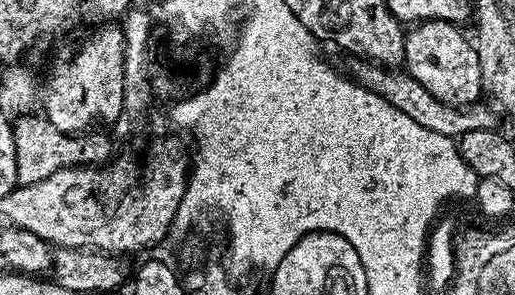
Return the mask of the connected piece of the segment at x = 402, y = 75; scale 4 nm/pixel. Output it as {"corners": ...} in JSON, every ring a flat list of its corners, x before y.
{"corners":[[354,58,349,62,351,63,350,69,348,69,349,75,357,84,372,90,377,96,384,98,392,106,396,106,396,110,408,114,408,118,412,122,418,122,427,130,459,138,472,130,495,127,495,109,493,107,485,108,485,103,479,102,454,108,450,104,432,98,432,94,428,94,428,90,424,90,424,86,420,86,420,82,416,82,416,78,412,78,410,73,405,70,387,70,383,65,361,58]]}

